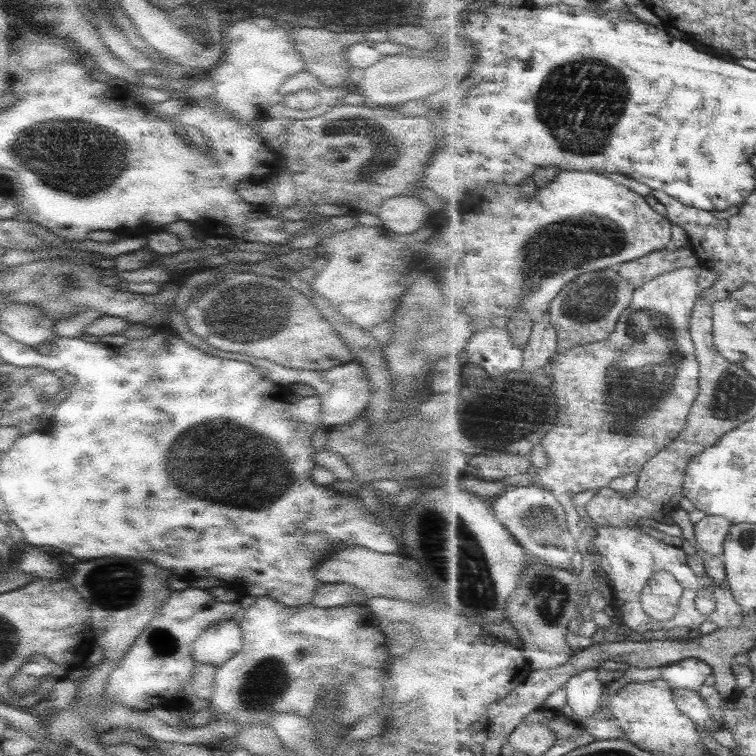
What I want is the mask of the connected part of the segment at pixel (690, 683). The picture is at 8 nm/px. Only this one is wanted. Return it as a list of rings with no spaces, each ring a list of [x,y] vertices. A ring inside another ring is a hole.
[[[690,657],[666,667],[662,679],[670,682],[674,690],[700,690],[712,674],[713,666],[708,661]]]

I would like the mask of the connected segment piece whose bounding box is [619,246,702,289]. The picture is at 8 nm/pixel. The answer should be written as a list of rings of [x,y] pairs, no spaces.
[[[688,246],[675,251],[658,250],[637,261],[625,262],[619,266],[619,273],[631,282],[634,289],[638,289],[662,274],[696,266],[702,266],[701,260],[696,251]]]

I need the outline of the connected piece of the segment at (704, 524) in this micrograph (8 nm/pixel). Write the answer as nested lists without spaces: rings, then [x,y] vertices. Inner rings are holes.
[[[707,515],[695,526],[695,536],[700,550],[710,556],[724,556],[725,544],[735,525],[729,518]]]

